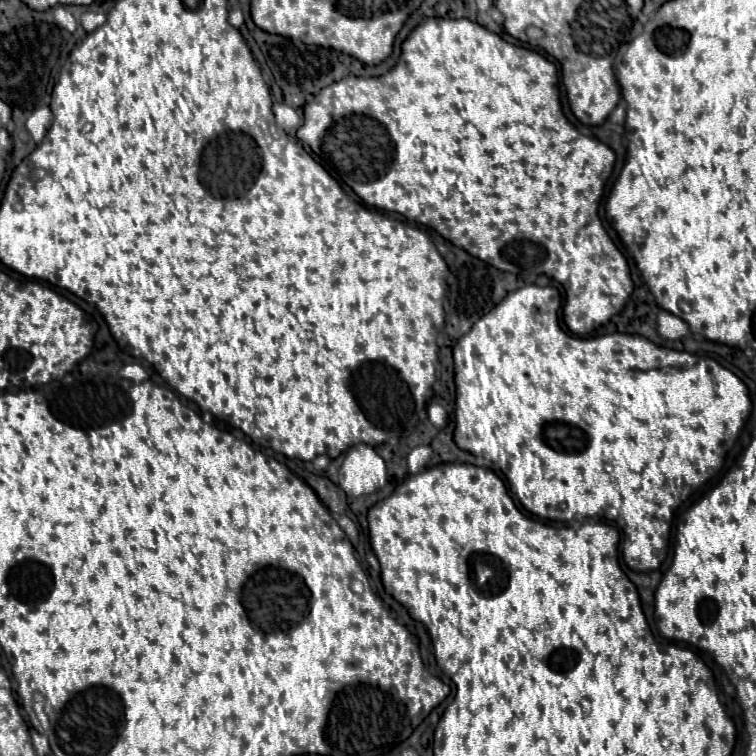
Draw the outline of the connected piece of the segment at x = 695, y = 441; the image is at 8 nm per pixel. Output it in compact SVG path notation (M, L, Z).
M525 285L513 293L509 293L499 305L495 305L487 315L483 315L473 327L471 331L461 339L461 343L457 343L457 351L453 349L453 359L455 359L455 385L457 385L457 407L455 407L455 423L457 423L457 429L455 429L455 443L477 455L477 457L485 457L489 459L491 463L499 465L501 473L505 475L513 495L519 499L519 503L533 515L545 519L545 521L551 521L551 523L565 523L565 521L573 521L573 519L593 519L593 517L603 517L607 519L607 523L619 527L623 531L623 561L627 563L627 567L631 567L633 571L651 571L651 569L657 569L665 555L667 555L667 541L669 541L669 527L671 527L671 519L673 519L673 513L675 509L689 497L689 487L687 485L703 485L707 479L711 479L719 469L722 468L726 453L734 446L740 431L745 425L747 417L751 412L751 399L749 391L747 391L747 385L735 375L731 373L729 369L721 367L715 359L711 357L697 357L693 353L687 353L687 351L673 351L673 349L665 349L665 347L659 347L655 345L653 341L641 337L641 335L629 335L629 333L613 333L613 335L603 336L588 336L588 337L571 337L567 335L561 325L559 325L559 319L557 319L557 307L561 305L561 293L557 287L537 287L537 285Z

